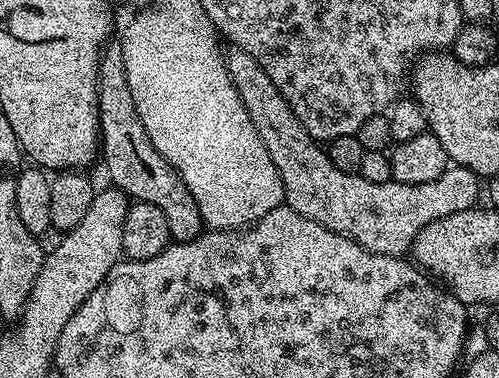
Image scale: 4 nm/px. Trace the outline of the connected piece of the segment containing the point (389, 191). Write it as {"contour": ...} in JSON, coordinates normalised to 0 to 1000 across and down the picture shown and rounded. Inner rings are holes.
{"contour":[[[491,132],[459,135],[453,143],[457,196],[501,307],[501,328],[509,328],[509,349],[517,349],[533,402],[541,402],[541,423],[549,423],[549,444],[557,444],[569,489],[569,534],[589,561],[709,632],[741,667],[800,683],[824,664],[826,638],[846,603],[870,582],[886,582],[886,571],[948,553],[966,524],[964,463],[932,439],[900,437],[878,476],[856,487],[790,479],[749,487],[721,460],[695,460],[669,444],[655,394],[617,357],[565,243],[549,233],[549,212],[533,201],[525,169]]]}

